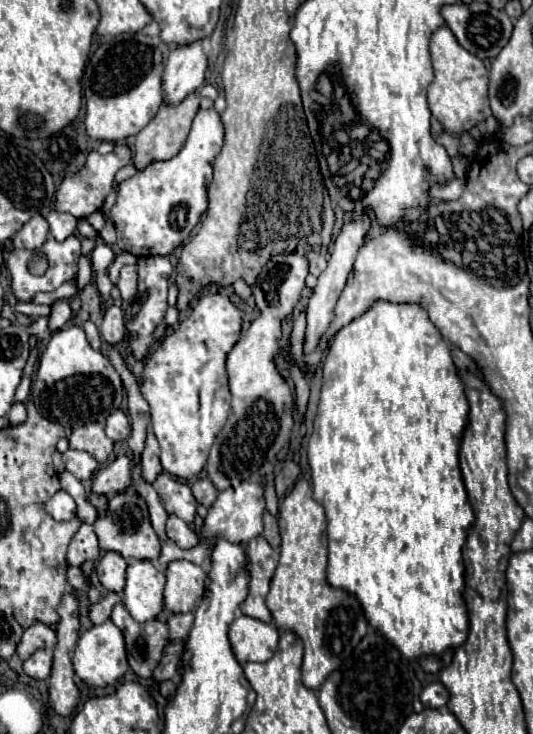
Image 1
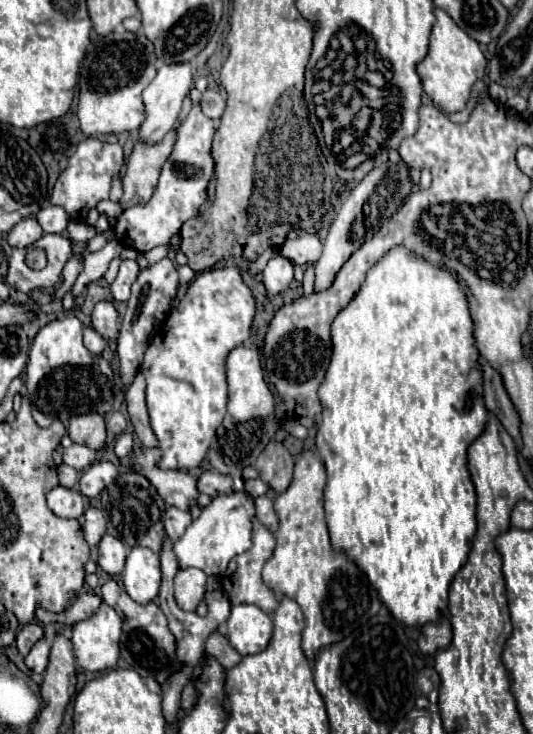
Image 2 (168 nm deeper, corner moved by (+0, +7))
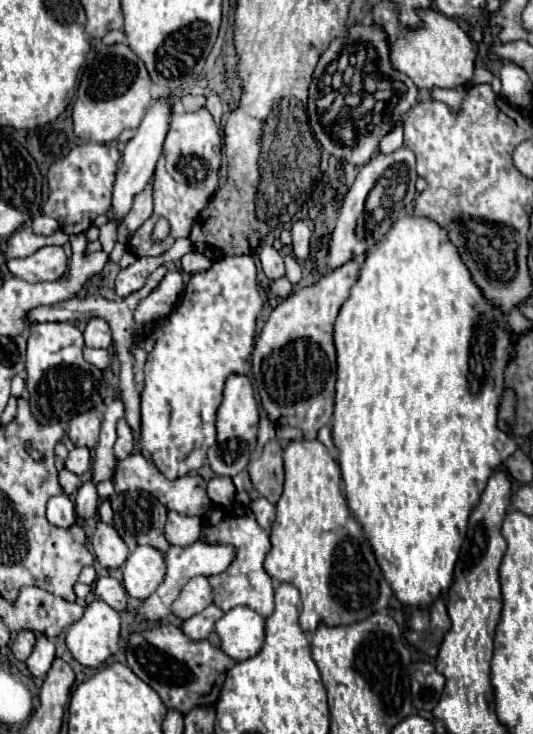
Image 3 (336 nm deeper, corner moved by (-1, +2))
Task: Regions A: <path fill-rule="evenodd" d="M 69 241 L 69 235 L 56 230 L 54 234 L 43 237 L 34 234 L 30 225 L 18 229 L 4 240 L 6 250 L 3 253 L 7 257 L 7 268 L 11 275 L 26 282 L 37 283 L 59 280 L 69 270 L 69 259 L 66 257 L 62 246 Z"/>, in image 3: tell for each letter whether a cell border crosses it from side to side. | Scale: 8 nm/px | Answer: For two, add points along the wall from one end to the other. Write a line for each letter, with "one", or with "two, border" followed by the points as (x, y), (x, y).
A: two, border (61, 247), (52, 244), (44, 245), (25, 257), (7, 259)

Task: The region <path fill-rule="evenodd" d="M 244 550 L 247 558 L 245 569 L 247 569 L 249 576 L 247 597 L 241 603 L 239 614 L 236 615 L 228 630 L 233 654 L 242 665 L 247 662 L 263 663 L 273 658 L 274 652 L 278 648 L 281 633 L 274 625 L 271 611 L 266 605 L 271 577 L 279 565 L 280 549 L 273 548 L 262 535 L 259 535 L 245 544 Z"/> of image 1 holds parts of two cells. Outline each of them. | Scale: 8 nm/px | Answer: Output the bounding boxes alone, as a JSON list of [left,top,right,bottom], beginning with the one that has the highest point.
[[239,535,280,623],[228,613,280,665]]

